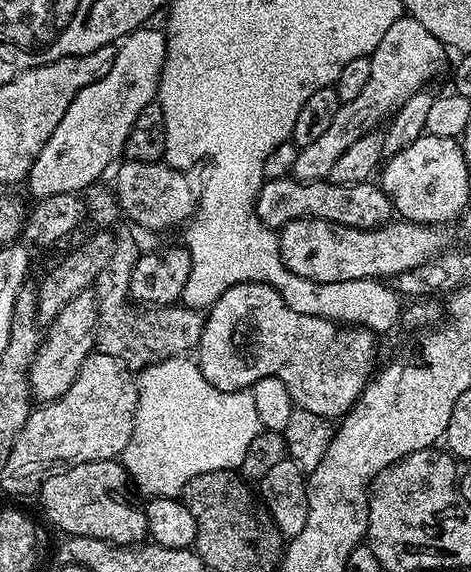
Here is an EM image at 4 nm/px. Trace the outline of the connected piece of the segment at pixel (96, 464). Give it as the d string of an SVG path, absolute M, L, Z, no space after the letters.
M117 459L79 463L48 477L39 490L41 509L54 530L62 529L69 537L94 537L126 547L136 546L147 537L145 510L133 502L132 496L125 466Z

